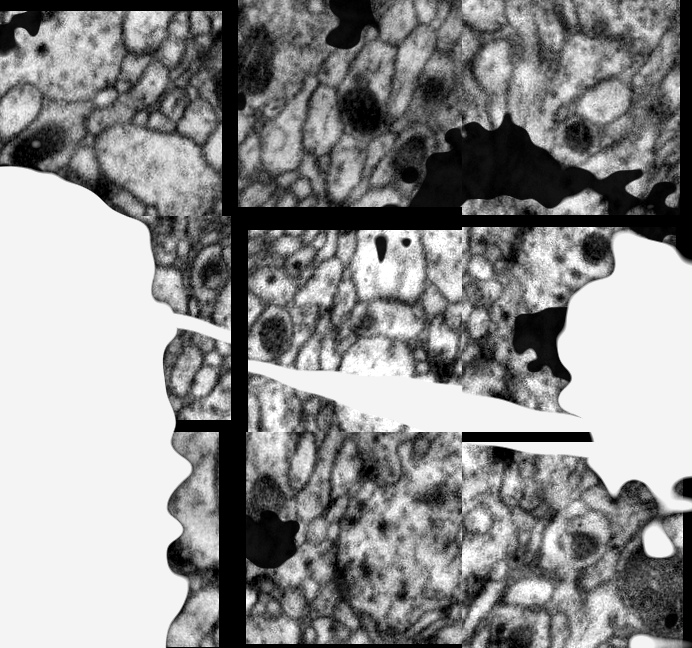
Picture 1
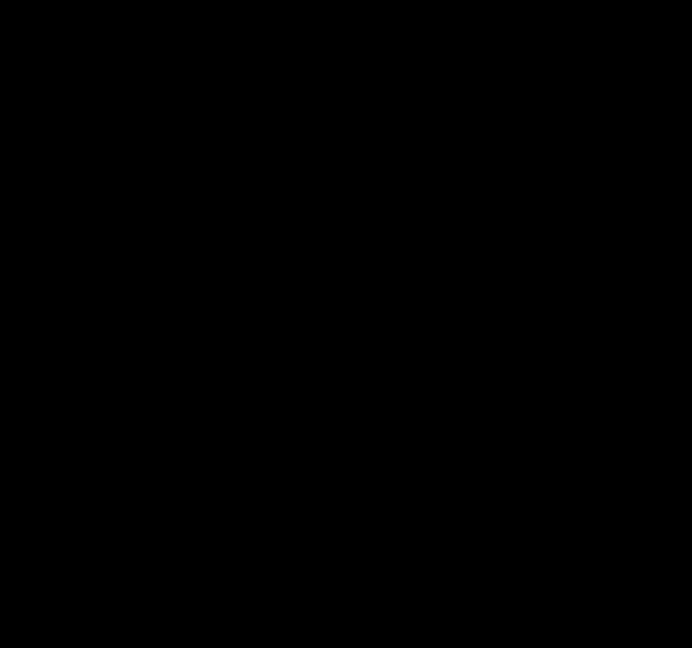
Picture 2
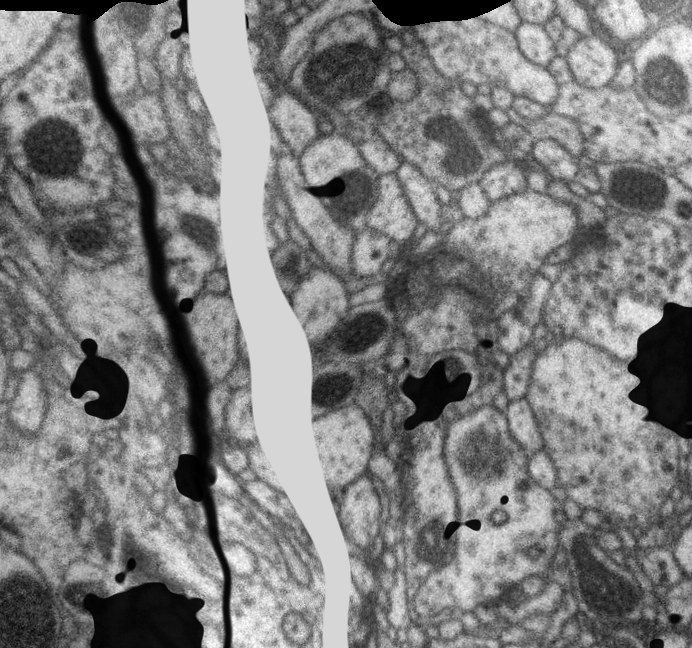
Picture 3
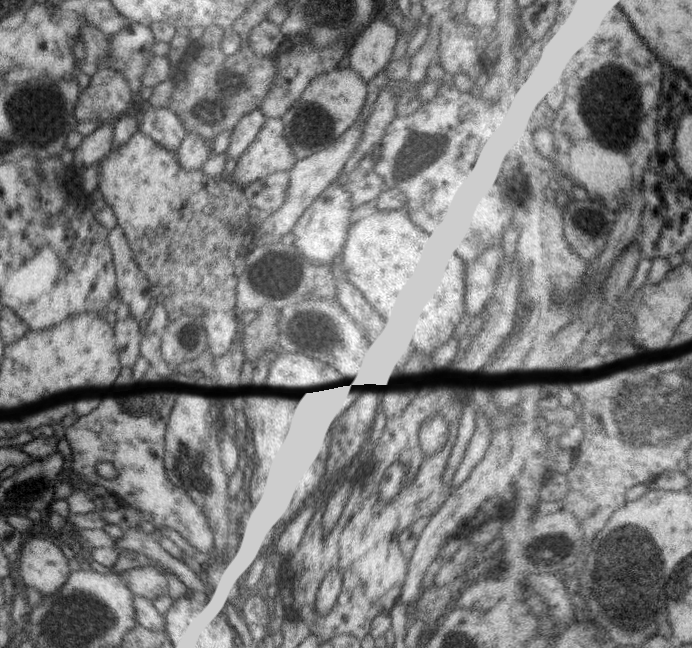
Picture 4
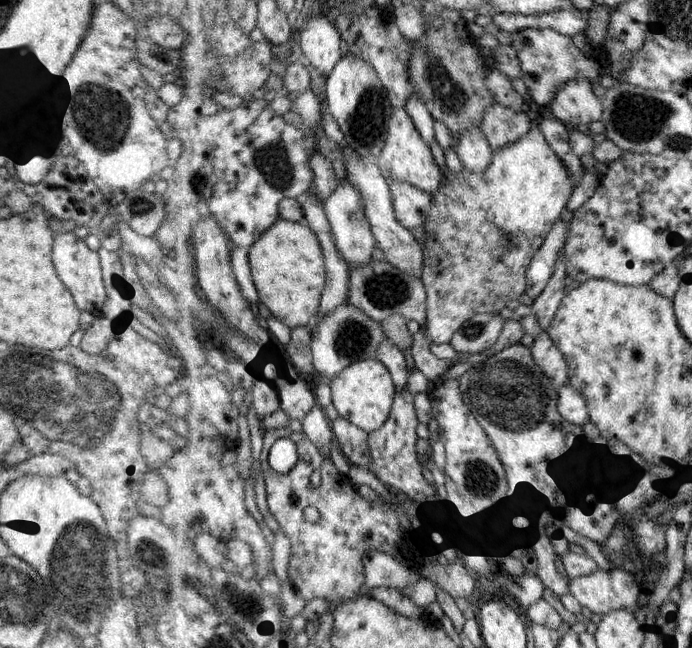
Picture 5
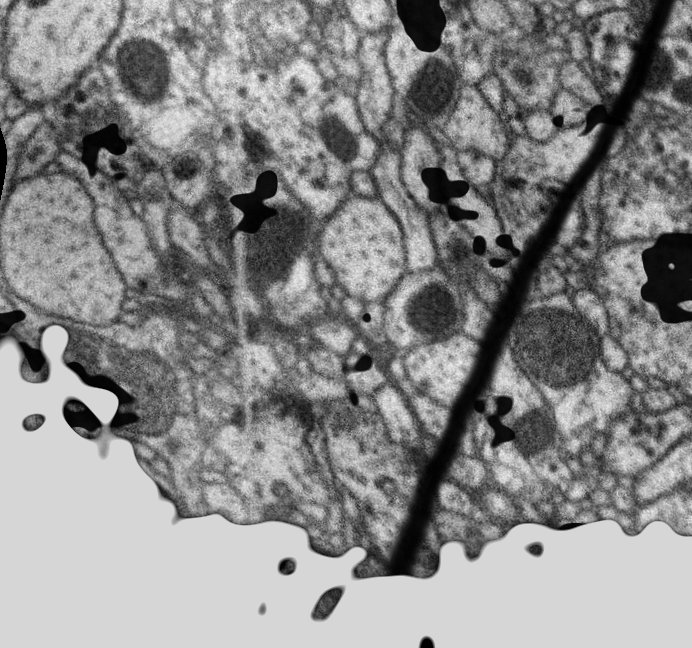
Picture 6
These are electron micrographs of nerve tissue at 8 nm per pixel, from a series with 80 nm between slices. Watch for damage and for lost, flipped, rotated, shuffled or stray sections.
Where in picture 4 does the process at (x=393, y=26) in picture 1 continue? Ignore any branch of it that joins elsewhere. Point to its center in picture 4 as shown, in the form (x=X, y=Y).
(x=370, y=52)

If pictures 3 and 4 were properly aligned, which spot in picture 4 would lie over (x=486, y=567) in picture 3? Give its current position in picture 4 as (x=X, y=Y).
(x=134, y=482)

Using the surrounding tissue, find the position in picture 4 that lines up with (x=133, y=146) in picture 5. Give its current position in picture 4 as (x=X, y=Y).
(x=587, y=140)

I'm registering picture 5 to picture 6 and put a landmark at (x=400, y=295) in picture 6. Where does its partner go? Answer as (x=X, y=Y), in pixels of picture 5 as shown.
(x=322, y=323)

